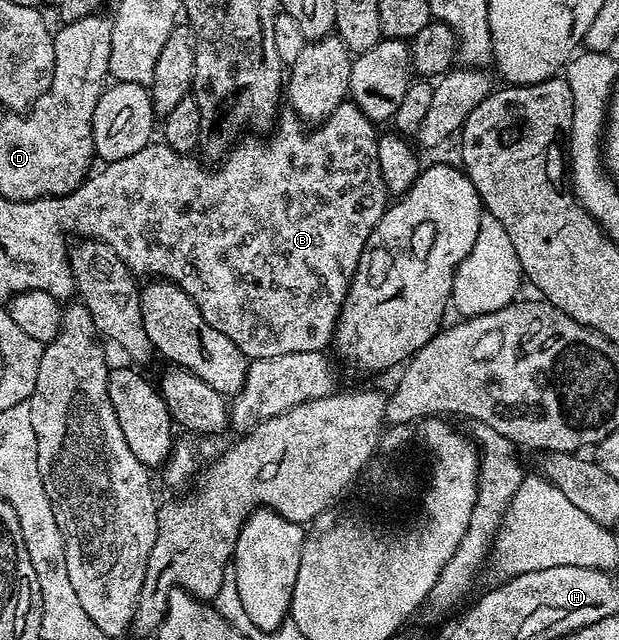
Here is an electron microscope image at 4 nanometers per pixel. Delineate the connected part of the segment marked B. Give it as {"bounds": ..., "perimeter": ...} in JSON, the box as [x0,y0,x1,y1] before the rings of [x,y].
{"bounds":[63,101,391,361],"perimeter":[[[352,101],[340,103],[324,123],[312,129],[307,129],[306,124],[298,119],[296,114],[288,114],[282,114],[278,118],[275,130],[272,132],[274,135],[270,137],[266,147],[260,147],[257,143],[251,144],[249,148],[237,147],[222,161],[221,167],[215,168],[213,172],[209,172],[197,157],[180,155],[175,149],[171,149],[168,143],[153,141],[139,153],[133,153],[131,157],[125,157],[114,163],[105,163],[98,175],[90,174],[76,191],[64,196],[63,199],[63,203],[73,207],[69,219],[77,226],[81,237],[111,245],[111,249],[119,253],[119,257],[128,265],[134,276],[149,275],[147,277],[169,280],[175,286],[181,287],[183,293],[187,293],[187,297],[195,301],[207,325],[231,337],[231,341],[239,345],[245,358],[250,361],[274,359],[280,355],[304,351],[325,351],[328,343],[330,346],[334,342],[337,318],[341,316],[342,305],[348,300],[353,274],[356,273],[359,261],[369,246],[369,238],[391,207],[391,192],[381,172],[379,157],[381,141],[378,128],[372,119],[368,119],[360,111],[356,103]]]}

